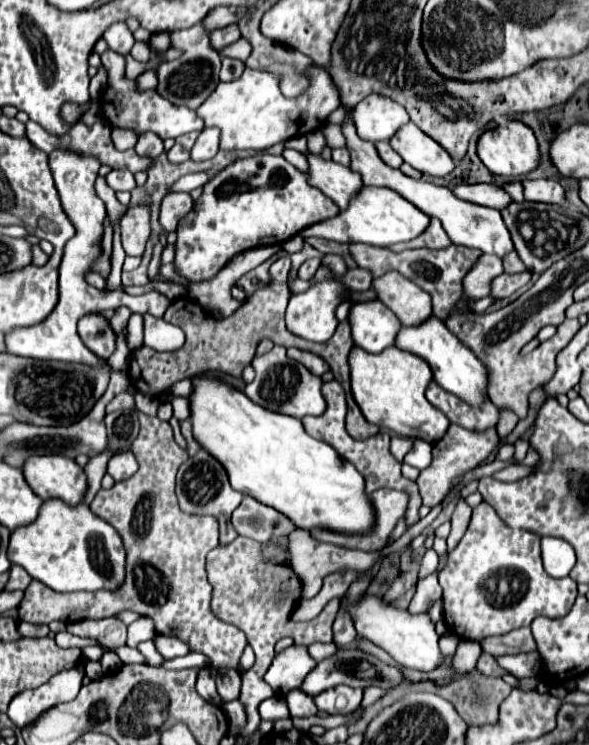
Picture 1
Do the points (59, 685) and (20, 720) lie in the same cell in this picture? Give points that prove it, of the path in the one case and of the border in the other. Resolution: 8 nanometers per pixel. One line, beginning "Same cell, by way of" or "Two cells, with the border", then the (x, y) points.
Same cell, by way of (40, 703)

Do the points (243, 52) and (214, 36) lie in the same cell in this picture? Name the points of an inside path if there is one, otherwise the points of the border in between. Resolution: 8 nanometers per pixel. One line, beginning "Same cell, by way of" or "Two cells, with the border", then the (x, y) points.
Two cells, with the border (218, 50), (228, 48), (229, 45), (235, 44), (235, 41), (240, 40), (242, 36)

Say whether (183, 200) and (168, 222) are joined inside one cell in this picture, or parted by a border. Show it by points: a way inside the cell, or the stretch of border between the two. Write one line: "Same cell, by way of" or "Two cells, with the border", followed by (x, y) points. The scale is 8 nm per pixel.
Same cell, by way of (167, 205)

